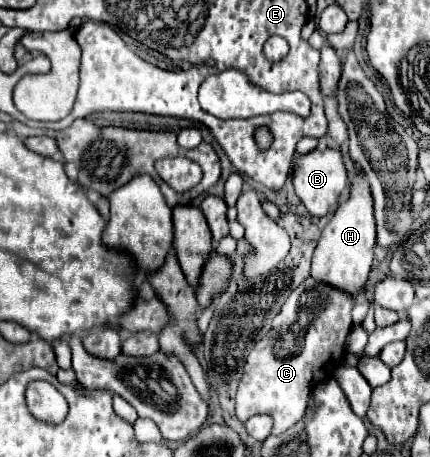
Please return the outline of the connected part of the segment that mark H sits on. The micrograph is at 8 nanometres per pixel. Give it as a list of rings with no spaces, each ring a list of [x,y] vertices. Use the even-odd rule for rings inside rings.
[[[358,171],[350,183],[348,199],[338,205],[334,217],[322,231],[322,237],[312,257],[312,277],[314,279],[334,285],[338,289],[344,289],[348,293],[356,293],[360,287],[364,287],[370,265],[372,265],[372,257],[374,257],[374,245],[376,245],[376,225],[374,225],[372,201],[374,199],[370,193],[370,183],[366,181],[364,171]]]

